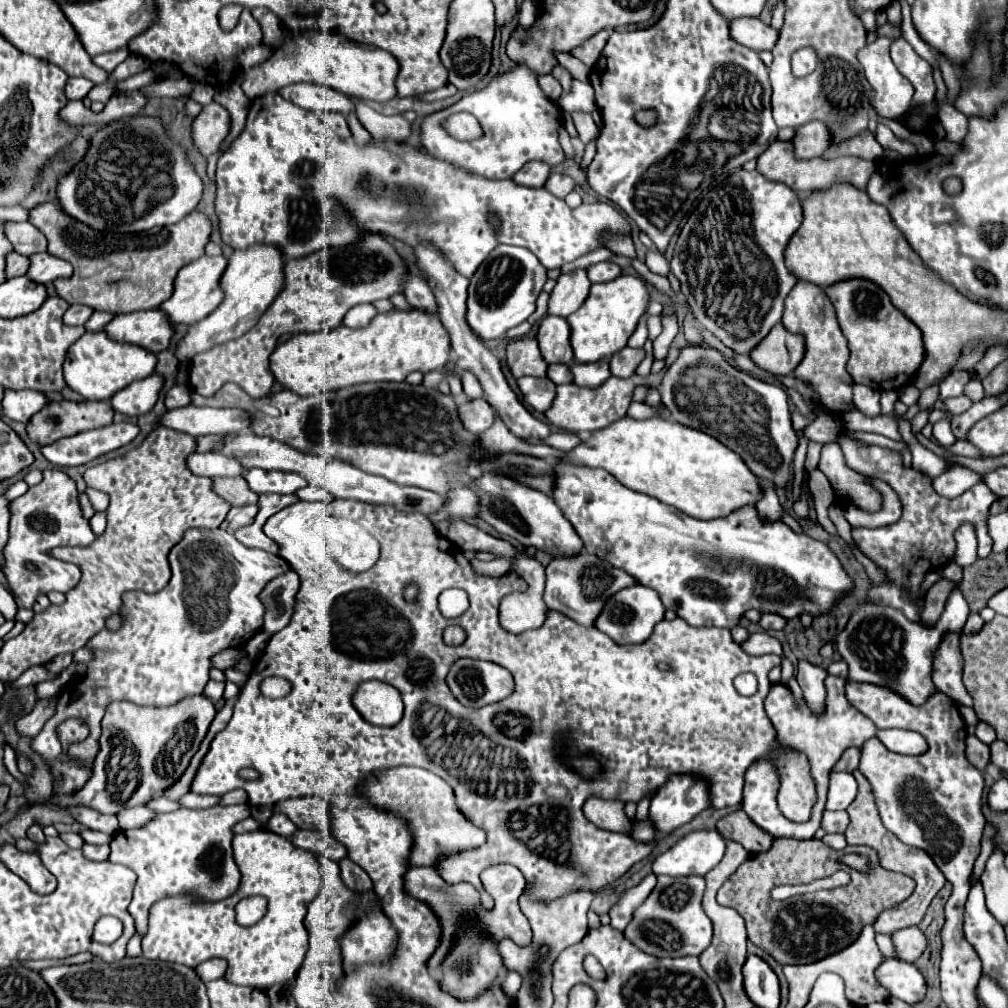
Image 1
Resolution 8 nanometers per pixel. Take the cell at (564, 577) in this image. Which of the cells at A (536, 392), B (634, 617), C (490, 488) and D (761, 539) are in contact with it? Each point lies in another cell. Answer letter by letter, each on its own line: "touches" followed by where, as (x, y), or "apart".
A: apart
B: touches (608, 598)
C: touches (567, 555)
D: touches (612, 566)

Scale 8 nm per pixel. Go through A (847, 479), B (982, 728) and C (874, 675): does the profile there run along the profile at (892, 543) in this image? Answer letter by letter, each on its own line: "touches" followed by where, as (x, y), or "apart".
A: touches (847, 463)
B: apart
C: touches (896, 609)

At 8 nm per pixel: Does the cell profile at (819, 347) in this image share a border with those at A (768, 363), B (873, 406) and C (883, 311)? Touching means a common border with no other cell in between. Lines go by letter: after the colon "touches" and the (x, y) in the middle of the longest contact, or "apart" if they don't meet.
A: touches (803, 342)
B: touches (852, 397)
C: touches (842, 333)

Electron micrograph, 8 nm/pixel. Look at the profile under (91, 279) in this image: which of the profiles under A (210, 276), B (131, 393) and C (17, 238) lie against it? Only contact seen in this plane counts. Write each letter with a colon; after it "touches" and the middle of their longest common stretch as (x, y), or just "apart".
A: touches (175, 277)
B: apart
C: touches (41, 232)

